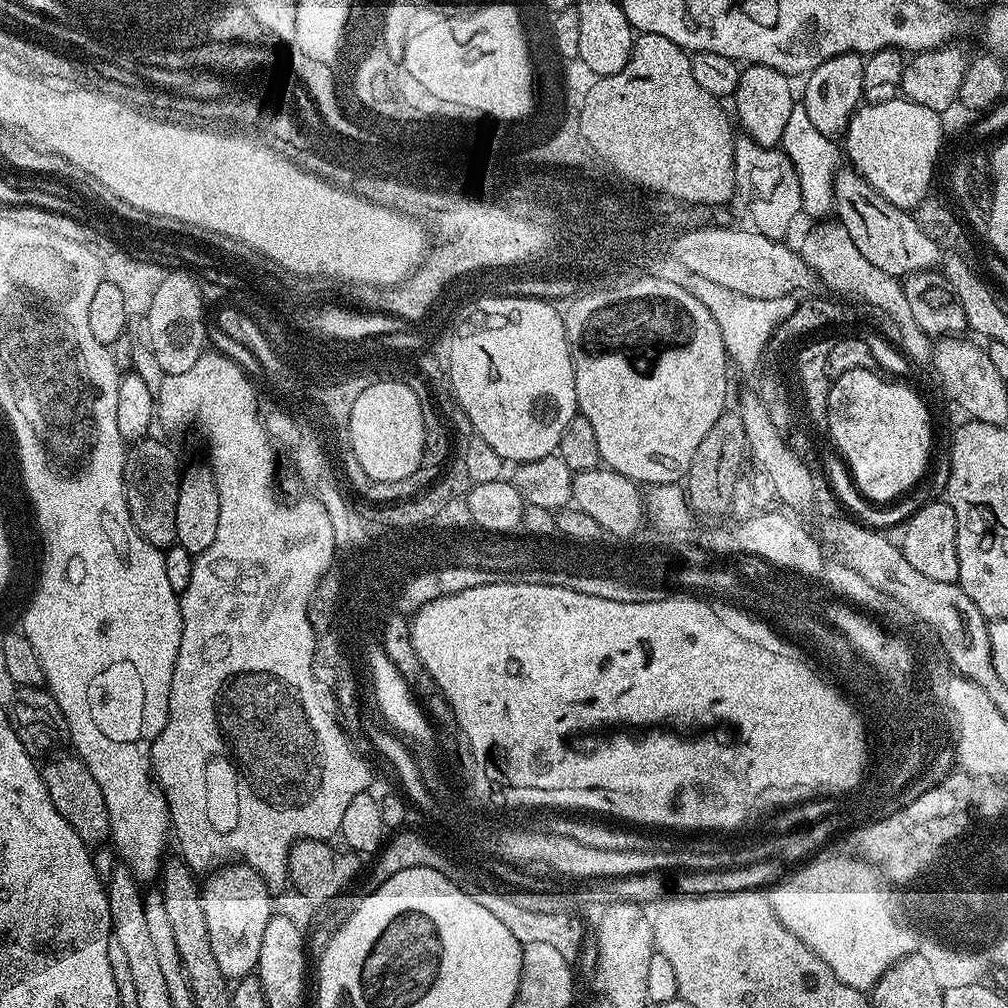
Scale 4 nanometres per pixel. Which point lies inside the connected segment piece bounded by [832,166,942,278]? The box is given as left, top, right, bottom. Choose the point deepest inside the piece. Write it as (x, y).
(887, 236)

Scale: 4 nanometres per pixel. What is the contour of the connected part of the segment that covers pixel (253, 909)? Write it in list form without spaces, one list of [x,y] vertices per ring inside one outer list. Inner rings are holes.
[[[243,862],[225,863],[217,867],[208,878],[200,889],[200,909],[206,918],[211,953],[226,980],[235,982],[244,976],[253,975],[258,966],[258,953],[262,950],[266,922],[270,922],[274,915],[272,896],[268,893],[271,892],[270,886],[260,873]]]

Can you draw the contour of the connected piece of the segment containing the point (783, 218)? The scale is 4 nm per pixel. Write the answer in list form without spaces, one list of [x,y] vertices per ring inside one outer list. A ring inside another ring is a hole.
[[[740,138],[736,140],[734,146],[734,170],[736,171],[736,192],[738,200],[744,203],[744,208],[748,211],[748,216],[752,219],[751,227],[766,238],[783,241],[786,234],[792,228],[792,223],[796,220],[796,215],[801,215],[800,207],[800,183],[798,174],[790,162],[790,158],[779,147],[764,148],[753,139]]]

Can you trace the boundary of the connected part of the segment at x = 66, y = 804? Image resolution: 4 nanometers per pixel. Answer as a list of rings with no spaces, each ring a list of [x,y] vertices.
[[[56,754],[45,759],[43,761],[45,764],[42,764],[44,784],[48,788],[52,803],[51,811],[57,817],[70,822],[70,826],[74,826],[76,831],[76,838],[81,839],[84,844],[95,846],[95,844],[102,843],[103,840],[107,841],[112,827],[106,810],[106,798],[102,798],[102,790],[98,787],[98,781],[94,779],[94,774],[90,774],[86,762],[79,756],[75,754],[60,755]]]

